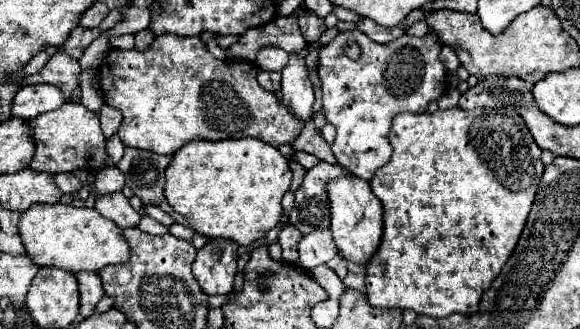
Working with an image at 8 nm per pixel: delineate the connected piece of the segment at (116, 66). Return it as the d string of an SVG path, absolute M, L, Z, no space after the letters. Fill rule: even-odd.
M157 35L145 49L111 49L99 67L103 99L123 115L119 139L127 147L173 155L193 139L257 137L273 147L293 143L303 121L293 115L271 91L257 85L257 67L249 61L219 61L201 43L201 37Z

